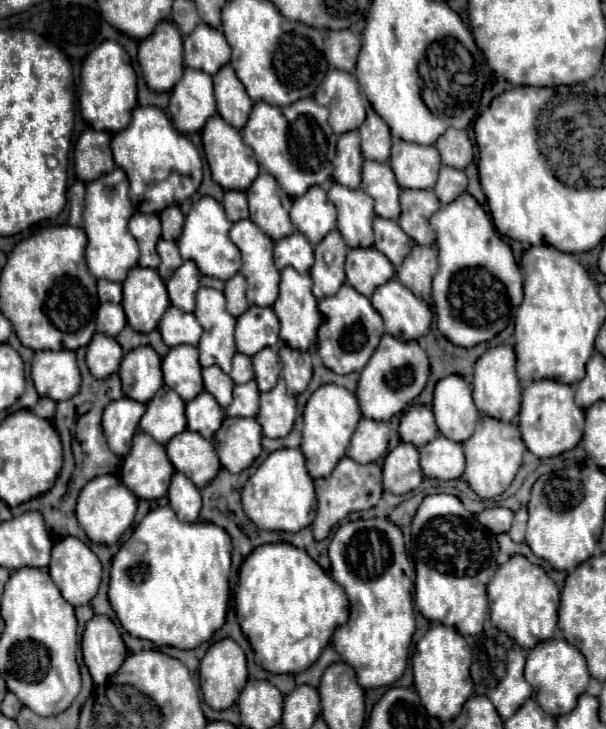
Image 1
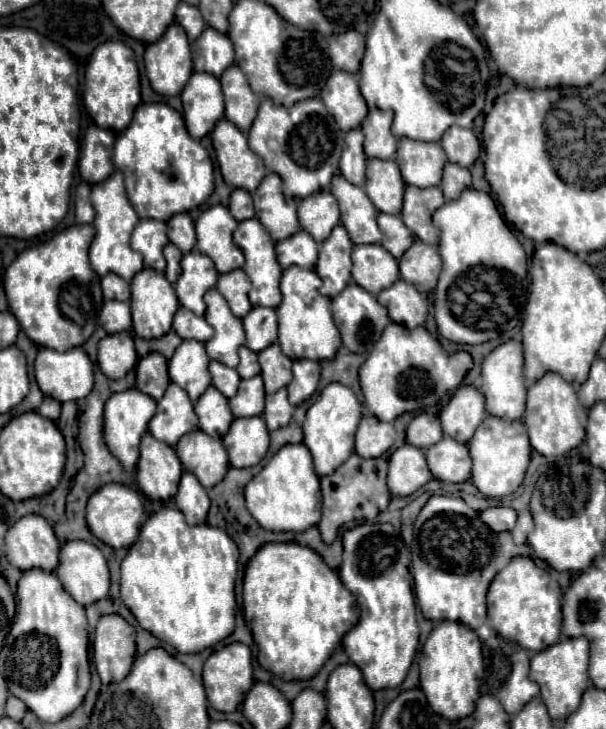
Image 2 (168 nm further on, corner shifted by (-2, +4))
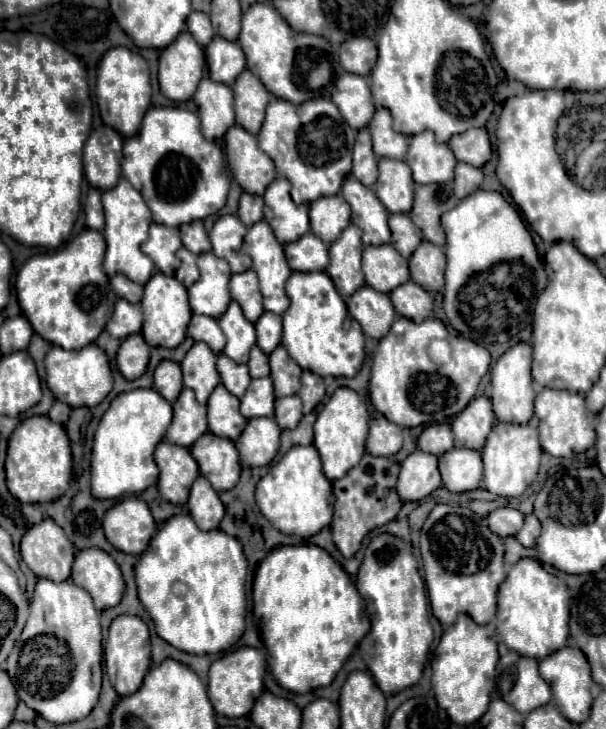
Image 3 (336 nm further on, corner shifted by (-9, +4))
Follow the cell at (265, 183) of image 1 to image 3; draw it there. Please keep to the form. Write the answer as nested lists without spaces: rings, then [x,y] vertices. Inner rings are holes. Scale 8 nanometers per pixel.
[[[278,177],[272,185],[268,185],[264,193],[264,219],[272,225],[276,239],[280,243],[290,243],[300,239],[310,231],[309,208],[307,205],[297,205],[290,197],[288,179]]]

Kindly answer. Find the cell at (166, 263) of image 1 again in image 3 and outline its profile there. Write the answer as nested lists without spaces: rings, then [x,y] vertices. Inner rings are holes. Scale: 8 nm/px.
[[[180,249],[178,251],[178,257],[180,257],[180,261],[182,261],[182,265],[180,265],[180,269],[176,271],[176,279],[182,283],[182,285],[186,285],[186,287],[190,287],[196,279],[198,279],[198,267],[196,267],[196,255],[194,253],[188,253],[188,249]]]

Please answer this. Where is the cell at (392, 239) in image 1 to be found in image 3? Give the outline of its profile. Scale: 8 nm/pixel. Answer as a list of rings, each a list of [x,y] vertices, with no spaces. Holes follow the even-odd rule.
[[[406,213],[390,215],[388,225],[392,231],[392,247],[398,249],[398,253],[408,259],[422,241],[420,229],[416,229],[416,225],[412,225],[412,219]]]

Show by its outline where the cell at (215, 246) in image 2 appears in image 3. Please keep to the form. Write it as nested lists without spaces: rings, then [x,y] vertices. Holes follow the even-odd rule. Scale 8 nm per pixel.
[[[222,215],[210,231],[212,253],[216,253],[216,257],[224,257],[232,273],[242,273],[250,269],[250,257],[238,255],[244,233],[246,233],[246,227],[240,225],[240,219],[236,215]]]

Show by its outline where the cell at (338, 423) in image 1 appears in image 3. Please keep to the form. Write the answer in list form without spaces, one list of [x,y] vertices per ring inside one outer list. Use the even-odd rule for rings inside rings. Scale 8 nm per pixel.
[[[340,387],[334,391],[330,401],[322,407],[314,423],[314,447],[322,457],[324,475],[334,481],[344,477],[354,465],[358,465],[364,455],[364,443],[368,435],[368,409],[356,391],[350,387]]]

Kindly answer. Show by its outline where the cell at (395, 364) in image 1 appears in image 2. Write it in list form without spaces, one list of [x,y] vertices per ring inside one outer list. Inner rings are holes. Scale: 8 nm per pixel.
[[[389,323],[359,369],[365,409],[381,421],[395,421],[403,413],[439,405],[447,391],[455,391],[461,385],[471,367],[473,359],[467,351],[449,355],[423,325],[405,329],[403,325]]]

